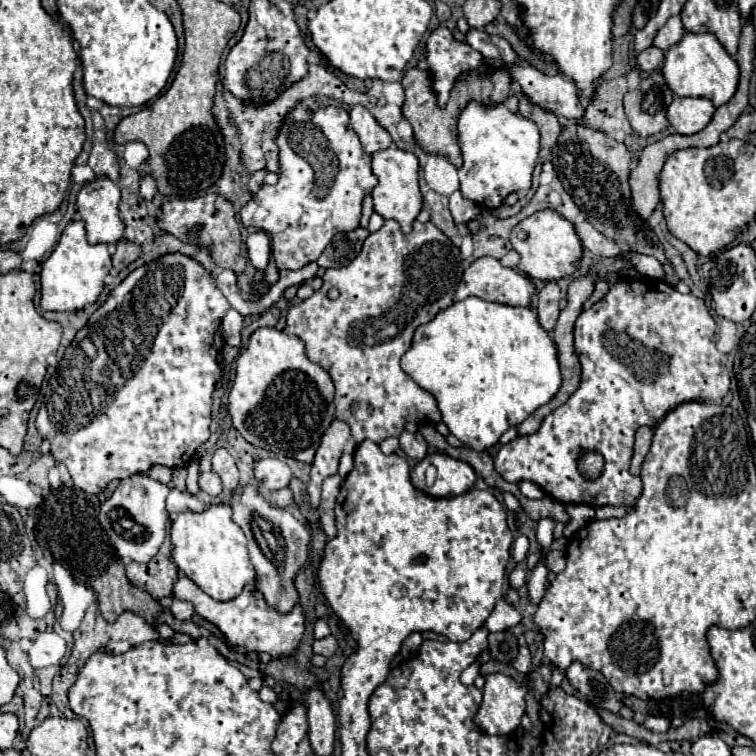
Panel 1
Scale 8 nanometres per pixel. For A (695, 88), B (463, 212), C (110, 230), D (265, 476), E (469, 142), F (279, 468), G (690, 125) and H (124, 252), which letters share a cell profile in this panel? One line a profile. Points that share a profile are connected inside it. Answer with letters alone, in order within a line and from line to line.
A
B
C
D F
E
G
H

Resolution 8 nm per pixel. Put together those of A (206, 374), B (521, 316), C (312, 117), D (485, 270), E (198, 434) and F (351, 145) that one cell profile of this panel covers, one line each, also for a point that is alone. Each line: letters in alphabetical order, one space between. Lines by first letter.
A E
B
C F
D

